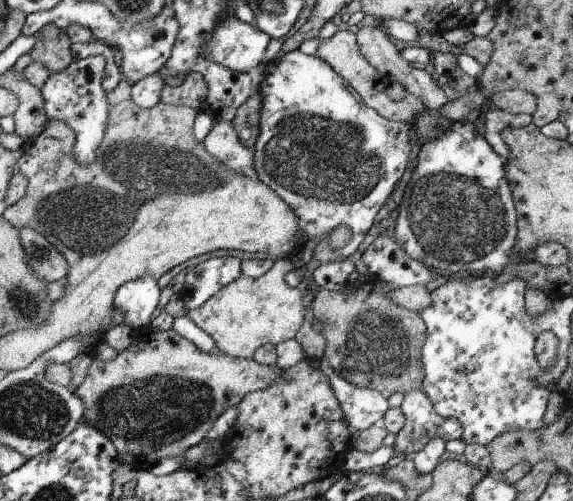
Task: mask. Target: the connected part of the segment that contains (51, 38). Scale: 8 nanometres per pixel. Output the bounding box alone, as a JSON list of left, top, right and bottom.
[29,25,75,75]

